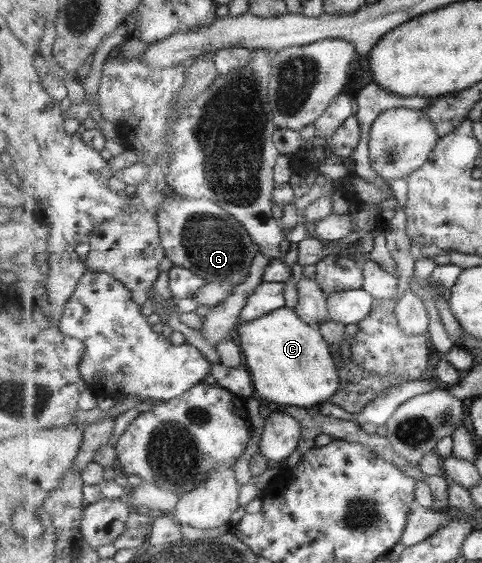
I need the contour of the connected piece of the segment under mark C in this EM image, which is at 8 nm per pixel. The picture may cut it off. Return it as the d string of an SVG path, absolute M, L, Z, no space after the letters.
M282 307L259 319L240 323L235 337L244 353L244 366L254 381L256 395L273 407L278 403L296 407L321 405L341 387L336 361L319 325L306 324L295 310Z

